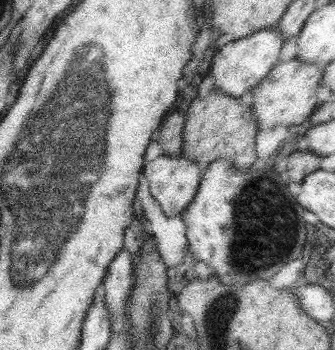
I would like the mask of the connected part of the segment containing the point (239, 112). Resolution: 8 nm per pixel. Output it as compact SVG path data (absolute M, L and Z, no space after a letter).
M211 89L203 98L191 100L184 114L180 157L197 164L199 174L215 160L225 160L243 174L256 160L254 135L258 131L250 112L250 104L241 104L235 98Z

